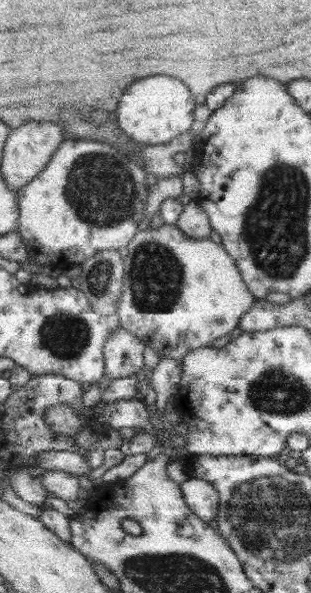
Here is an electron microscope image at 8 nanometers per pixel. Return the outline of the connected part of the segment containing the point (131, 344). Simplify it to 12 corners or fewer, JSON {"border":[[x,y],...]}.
{"border":[[121,327],[105,347],[108,382],[148,376],[147,344]]}

